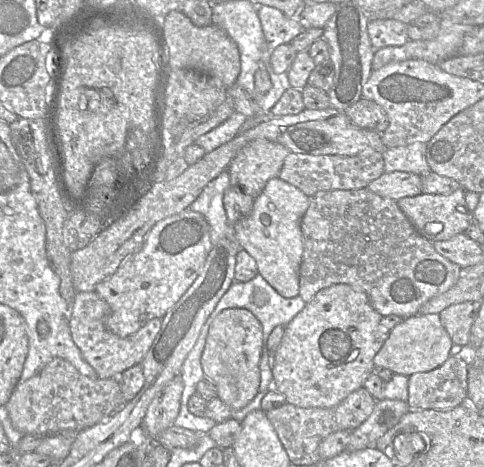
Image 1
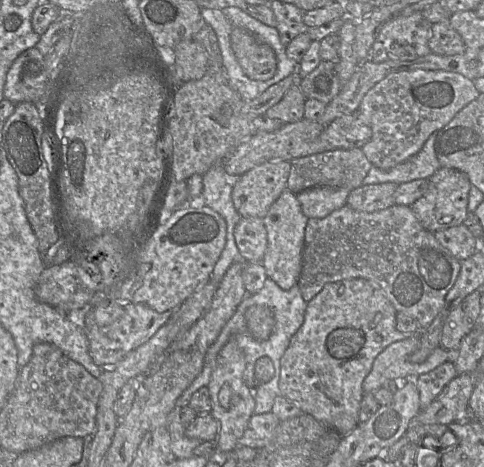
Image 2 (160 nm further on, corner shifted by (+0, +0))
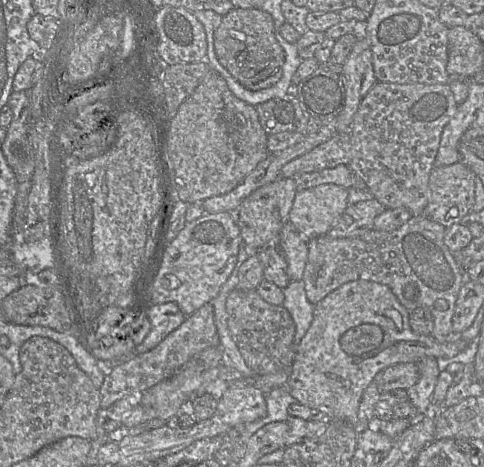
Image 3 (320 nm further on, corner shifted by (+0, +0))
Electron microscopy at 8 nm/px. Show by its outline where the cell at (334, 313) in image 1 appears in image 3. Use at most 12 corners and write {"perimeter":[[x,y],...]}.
{"perimeter":[[385,284],[314,305],[287,381],[301,405],[356,426],[380,372],[467,347],[414,333]]}

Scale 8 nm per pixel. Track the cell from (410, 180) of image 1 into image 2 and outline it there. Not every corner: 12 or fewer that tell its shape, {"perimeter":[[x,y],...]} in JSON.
{"perimeter":[[398,184],[362,185],[350,191],[346,204],[363,212],[395,204]]}

